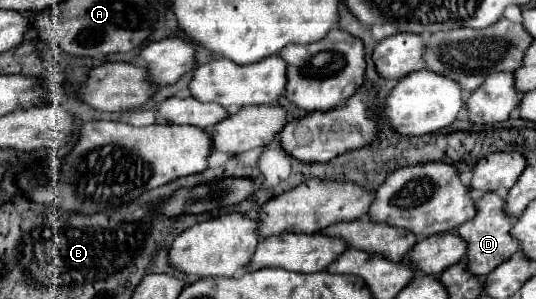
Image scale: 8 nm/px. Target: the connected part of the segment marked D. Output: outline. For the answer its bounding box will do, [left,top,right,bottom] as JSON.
[456,191,518,275]

